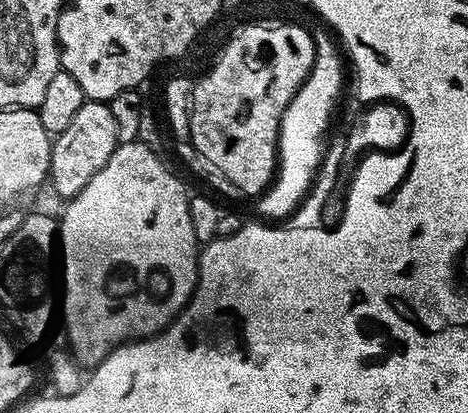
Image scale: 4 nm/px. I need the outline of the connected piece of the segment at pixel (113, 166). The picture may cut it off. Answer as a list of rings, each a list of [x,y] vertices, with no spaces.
[[[139,141],[134,143],[122,143],[117,146],[116,151],[90,177],[90,185],[82,189],[74,198],[67,200],[64,211],[64,220],[61,218],[58,223],[58,247],[64,250],[64,295],[62,291],[62,319],[68,326],[68,339],[72,342],[71,350],[75,358],[84,365],[95,365],[100,363],[109,355],[114,347],[120,346],[132,340],[143,339],[154,335],[158,331],[163,331],[173,319],[183,312],[184,307],[191,299],[193,291],[198,286],[198,244],[194,237],[194,225],[190,221],[190,209],[188,200],[190,191],[184,188],[184,183],[155,155],[153,148],[149,144]]]

